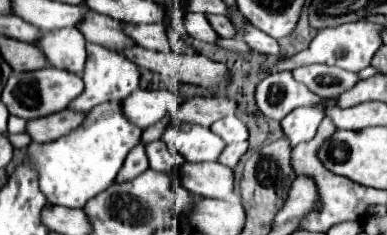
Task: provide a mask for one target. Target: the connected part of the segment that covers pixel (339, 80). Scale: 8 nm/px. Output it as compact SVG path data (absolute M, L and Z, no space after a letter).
M312 64L296 68L294 78L302 84L306 84L314 94L326 96L326 98L338 98L340 94L352 90L356 82L360 80L358 74L342 70L338 66L326 66L326 64Z

